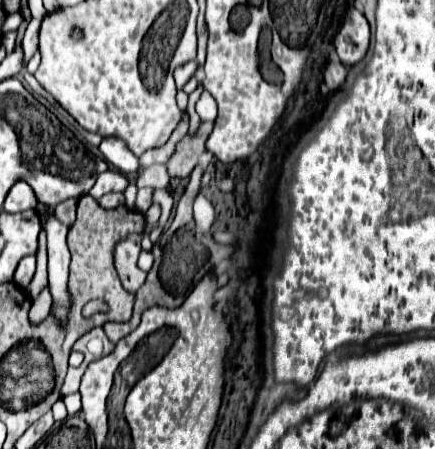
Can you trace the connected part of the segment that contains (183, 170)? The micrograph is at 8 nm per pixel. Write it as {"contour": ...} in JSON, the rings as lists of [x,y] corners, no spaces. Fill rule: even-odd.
{"contour":[[[201,122],[195,136],[187,134],[177,142],[175,154],[167,162],[167,172],[171,178],[187,178],[197,164],[199,154],[205,152],[205,140],[213,128],[213,122]]]}

